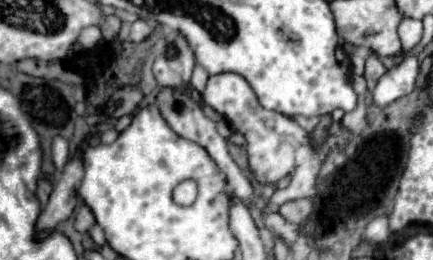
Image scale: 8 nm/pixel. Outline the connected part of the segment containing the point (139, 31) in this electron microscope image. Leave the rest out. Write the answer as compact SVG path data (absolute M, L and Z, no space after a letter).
M136 19L134 23L132 23L132 31L130 31L130 41L144 41L148 35L152 33L152 29L150 29L150 25L144 21L144 19Z

